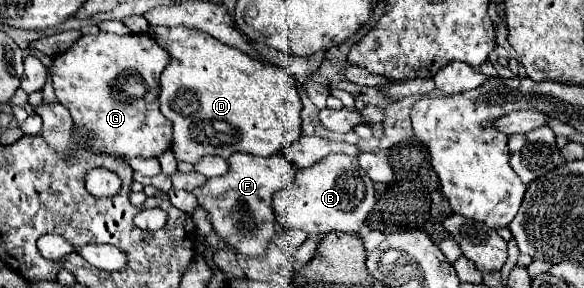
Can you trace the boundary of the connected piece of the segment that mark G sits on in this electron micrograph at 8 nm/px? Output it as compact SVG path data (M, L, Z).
M97 33L55 55L49 73L57 101L69 109L77 129L89 131L95 153L157 159L171 147L171 125L159 111L159 75L167 63L167 51L147 33Z

